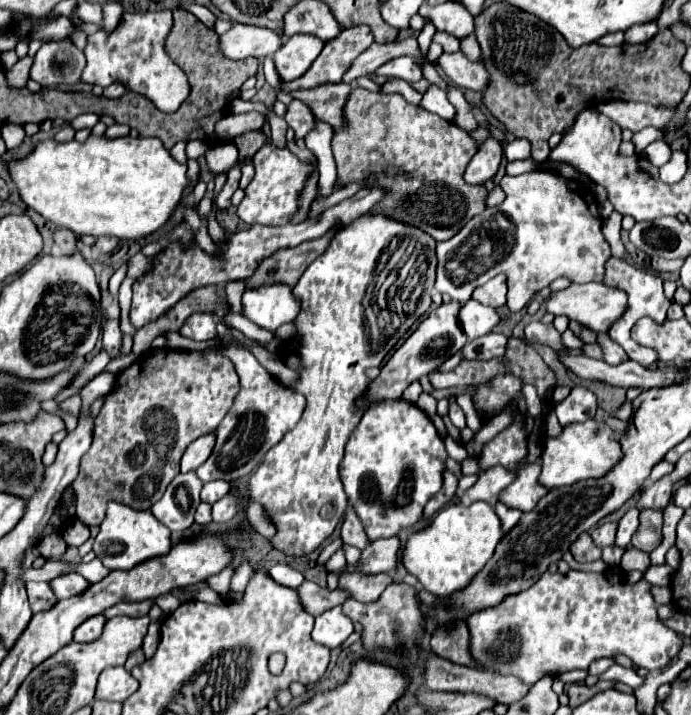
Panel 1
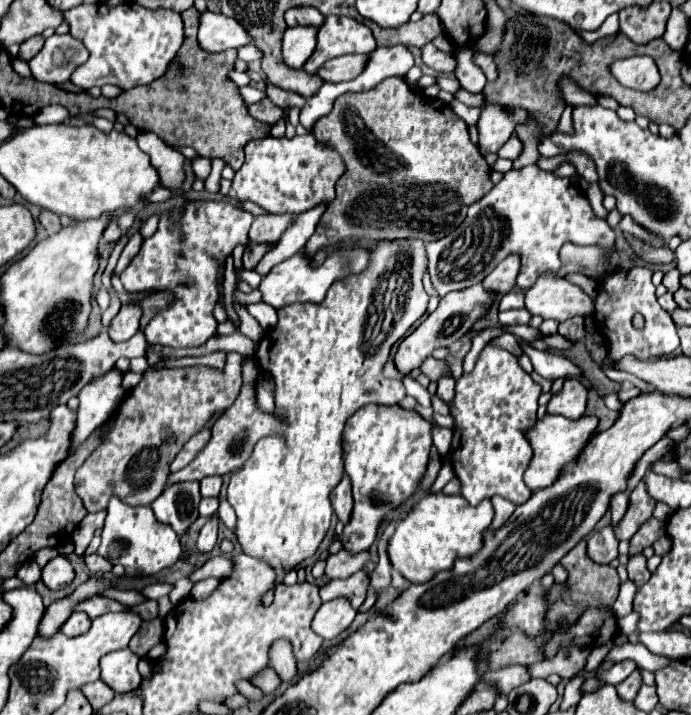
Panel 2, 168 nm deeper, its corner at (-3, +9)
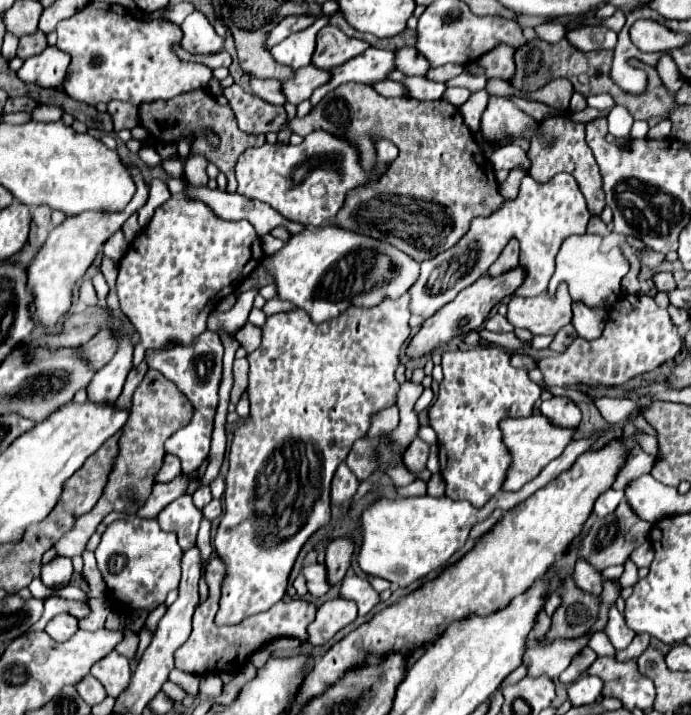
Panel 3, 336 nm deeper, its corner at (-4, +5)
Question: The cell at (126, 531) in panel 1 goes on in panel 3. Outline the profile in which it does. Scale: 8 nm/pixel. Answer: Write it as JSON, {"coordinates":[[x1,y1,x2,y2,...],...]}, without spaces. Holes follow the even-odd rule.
{"coordinates":[[131,515,127,521,111,523,95,549,97,567,107,585,107,597,125,613,151,613,165,601,169,591,177,589,181,579,181,555,183,551,175,533,163,531,157,519,143,519,137,515]]}

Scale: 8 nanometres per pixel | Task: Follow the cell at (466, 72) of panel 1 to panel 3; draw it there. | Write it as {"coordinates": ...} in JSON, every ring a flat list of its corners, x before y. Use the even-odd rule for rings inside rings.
{"coordinates":[[401,47,395,51,395,69,405,75,425,75,429,63,425,63,415,47]]}

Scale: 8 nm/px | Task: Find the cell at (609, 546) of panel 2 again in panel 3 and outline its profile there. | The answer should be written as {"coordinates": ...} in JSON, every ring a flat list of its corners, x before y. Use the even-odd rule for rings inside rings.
{"coordinates":[[581,559,577,561,577,567,573,571,573,581,575,585,591,595,599,595,601,593,601,573,597,573,595,569,589,569,589,565,585,565]]}

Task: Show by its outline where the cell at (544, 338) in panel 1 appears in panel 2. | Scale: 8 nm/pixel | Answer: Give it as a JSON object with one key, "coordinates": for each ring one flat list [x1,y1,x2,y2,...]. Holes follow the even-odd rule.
{"coordinates":[[514,309,514,311,500,313,498,319,500,319,502,325,528,325,532,315,526,309]]}

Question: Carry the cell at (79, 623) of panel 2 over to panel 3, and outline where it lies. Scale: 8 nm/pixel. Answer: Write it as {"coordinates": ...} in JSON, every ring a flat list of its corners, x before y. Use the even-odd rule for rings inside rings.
{"coordinates":[[69,615,53,617,45,627,45,633,55,641,67,641,75,631,77,631,77,619]]}

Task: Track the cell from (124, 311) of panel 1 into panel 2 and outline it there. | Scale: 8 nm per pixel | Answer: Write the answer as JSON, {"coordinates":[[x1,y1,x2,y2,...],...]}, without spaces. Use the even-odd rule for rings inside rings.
{"coordinates":[[190,201,184,207,182,227,176,229,168,223,168,213,160,217,158,231,146,239,138,255,120,275,120,281,128,293,142,291,172,291,176,301,170,309,160,311,146,325,148,343,166,347,196,347,206,343,218,327,212,311,218,301,216,285,216,261,232,253,238,243,248,243,248,229,254,217,248,211,234,207,228,201]]}

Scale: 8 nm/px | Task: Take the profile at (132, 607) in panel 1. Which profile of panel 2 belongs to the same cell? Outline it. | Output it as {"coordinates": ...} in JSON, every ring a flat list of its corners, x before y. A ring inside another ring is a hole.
{"coordinates":[[90,597,88,601,84,601,76,607,76,611,86,611,92,619,96,619,108,611,128,611,128,609,130,607,118,603,116,599,108,599,108,597]]}

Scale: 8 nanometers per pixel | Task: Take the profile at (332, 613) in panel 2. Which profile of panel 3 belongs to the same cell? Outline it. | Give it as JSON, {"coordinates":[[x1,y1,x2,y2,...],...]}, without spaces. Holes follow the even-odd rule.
{"coordinates":[[333,599,325,601,317,609,315,621,307,627,307,641,311,645,321,645,329,641,337,631,347,627,357,619,357,605,349,599]]}

